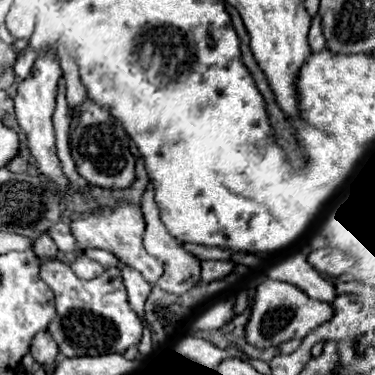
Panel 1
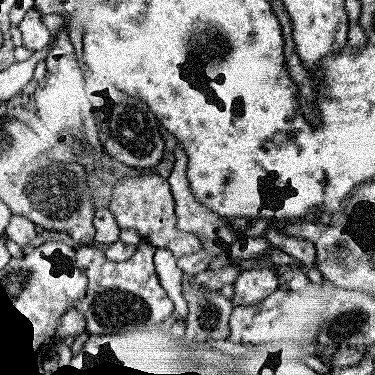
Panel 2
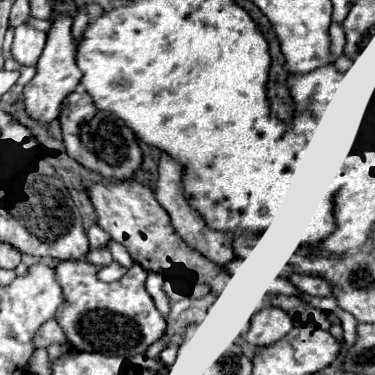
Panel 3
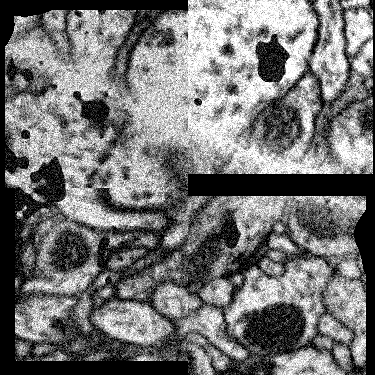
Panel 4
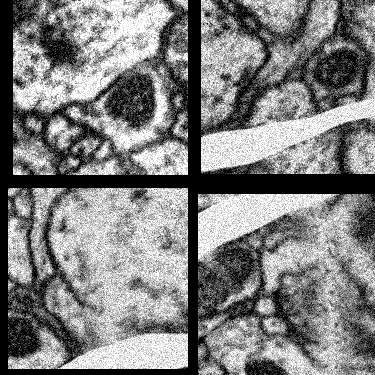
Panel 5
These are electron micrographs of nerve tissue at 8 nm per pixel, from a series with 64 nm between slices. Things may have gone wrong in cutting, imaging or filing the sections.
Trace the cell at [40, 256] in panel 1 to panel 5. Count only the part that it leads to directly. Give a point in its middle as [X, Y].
[207, 283]

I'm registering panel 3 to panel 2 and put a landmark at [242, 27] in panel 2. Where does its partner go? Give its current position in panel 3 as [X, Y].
[229, 47]

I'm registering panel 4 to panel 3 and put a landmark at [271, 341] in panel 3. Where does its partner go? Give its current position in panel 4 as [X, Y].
[167, 310]

